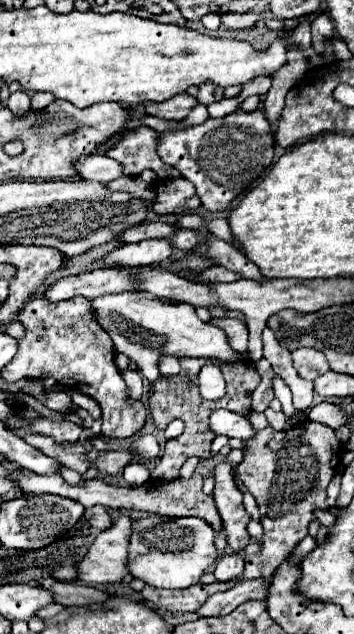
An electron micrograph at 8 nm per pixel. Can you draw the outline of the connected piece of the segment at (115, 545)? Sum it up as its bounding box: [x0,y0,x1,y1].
[76,515,132,585]

